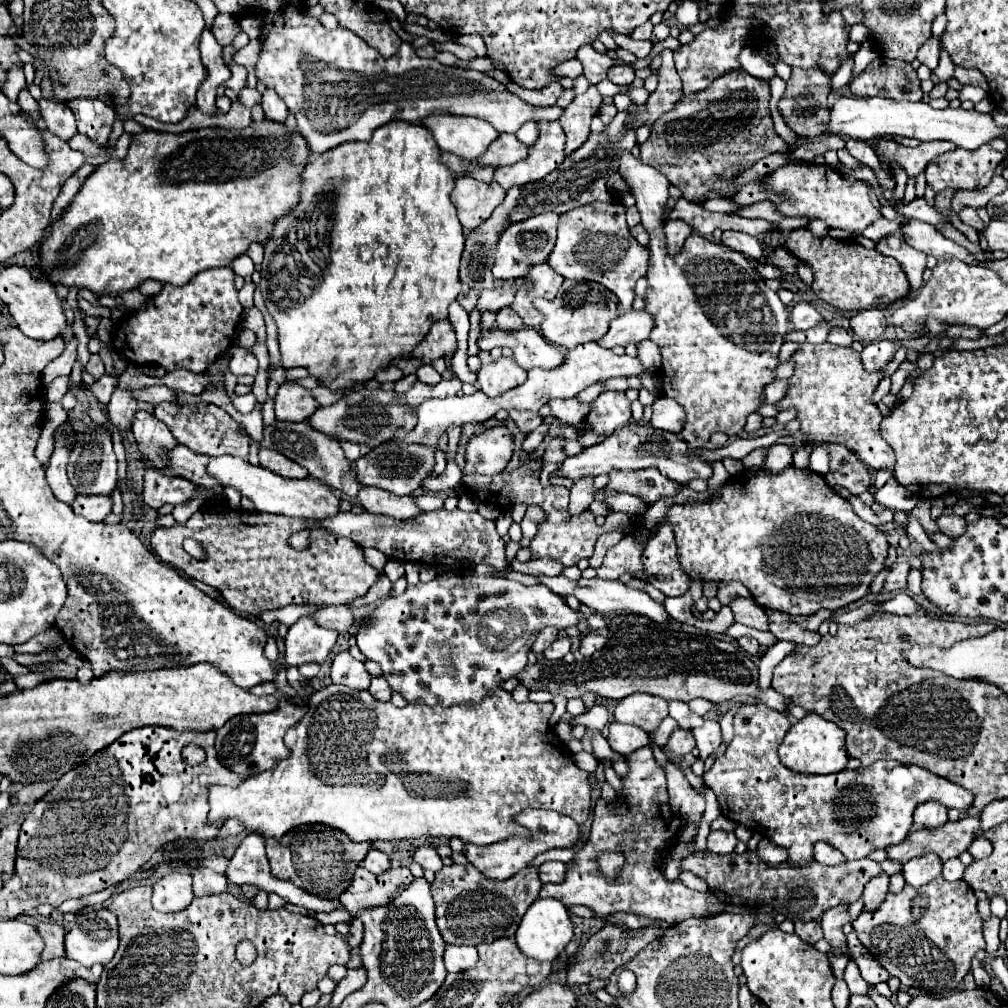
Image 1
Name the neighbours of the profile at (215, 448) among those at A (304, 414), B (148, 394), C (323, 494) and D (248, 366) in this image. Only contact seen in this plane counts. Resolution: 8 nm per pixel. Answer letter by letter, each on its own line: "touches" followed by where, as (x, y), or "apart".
A: apart
B: touches (166, 401)
C: touches (229, 454)
D: apart

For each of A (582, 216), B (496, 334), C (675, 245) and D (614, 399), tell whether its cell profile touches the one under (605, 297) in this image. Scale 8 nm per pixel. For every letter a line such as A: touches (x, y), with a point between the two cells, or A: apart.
A: touches (599, 284)
B: touches (549, 341)
C: apart
D: apart

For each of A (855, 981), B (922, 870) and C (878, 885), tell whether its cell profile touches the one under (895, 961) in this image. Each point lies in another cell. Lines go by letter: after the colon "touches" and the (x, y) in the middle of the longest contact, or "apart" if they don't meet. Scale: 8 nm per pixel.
A: apart
B: touches (922, 884)
C: touches (878, 906)

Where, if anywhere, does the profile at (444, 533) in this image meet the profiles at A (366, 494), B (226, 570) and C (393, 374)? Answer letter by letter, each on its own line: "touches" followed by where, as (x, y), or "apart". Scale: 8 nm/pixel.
A: touches (392, 517)
B: touches (338, 534)
C: apart

